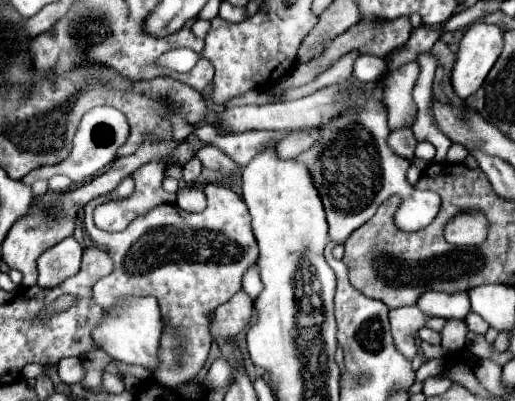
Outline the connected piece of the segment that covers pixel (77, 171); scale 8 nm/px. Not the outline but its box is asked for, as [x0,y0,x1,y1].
[21,108,129,186]

